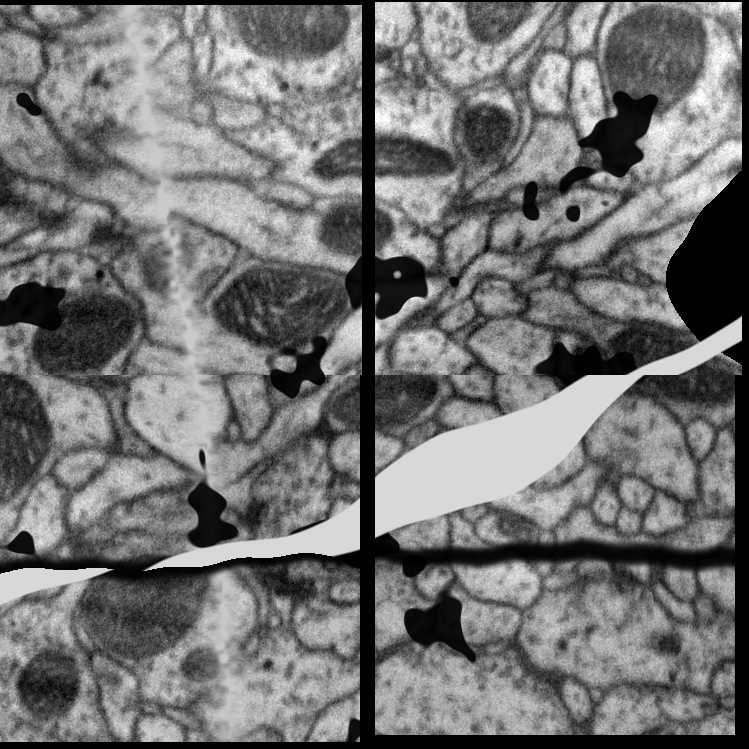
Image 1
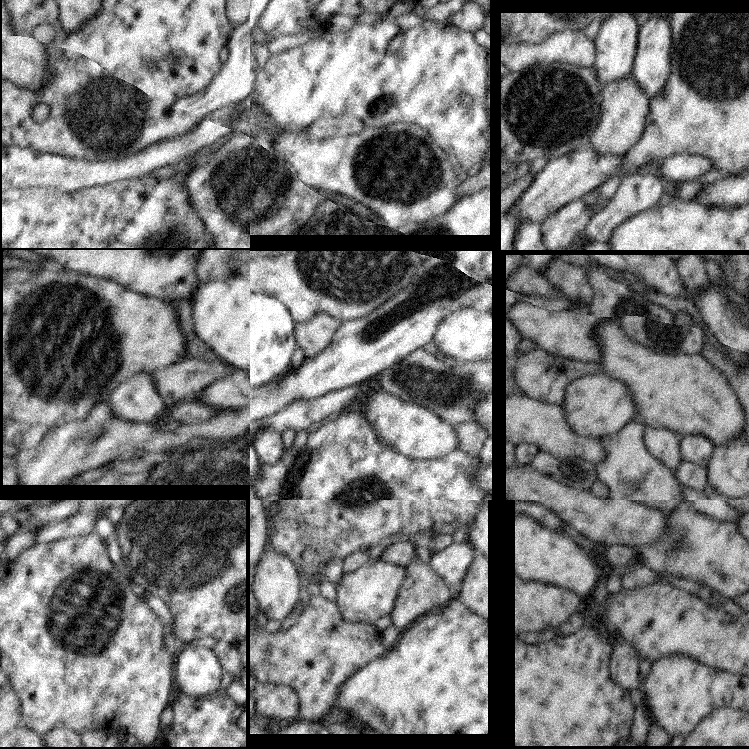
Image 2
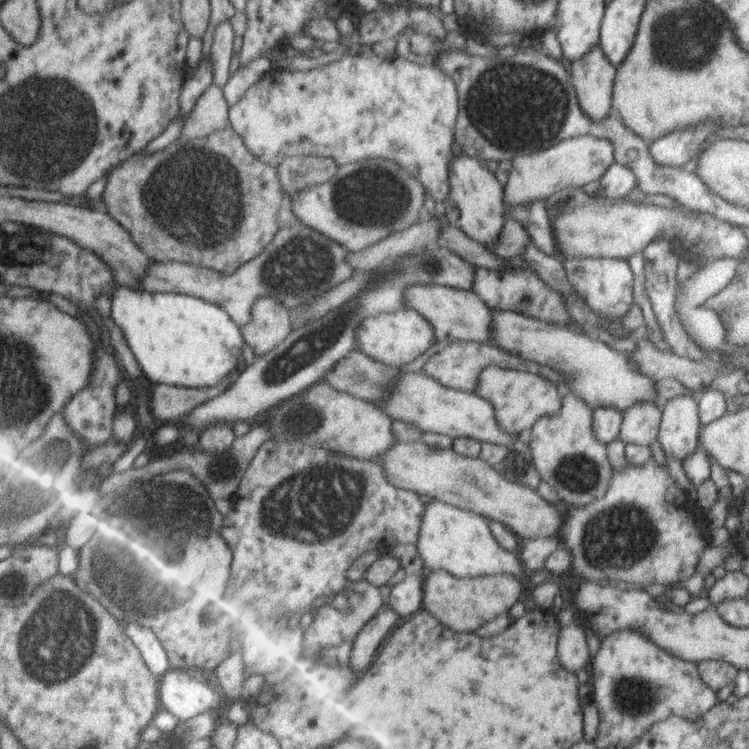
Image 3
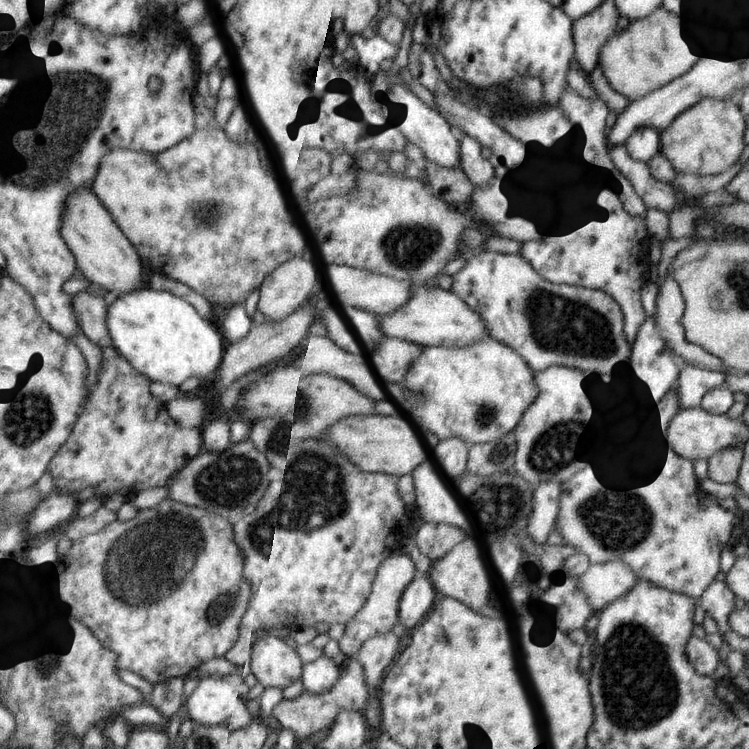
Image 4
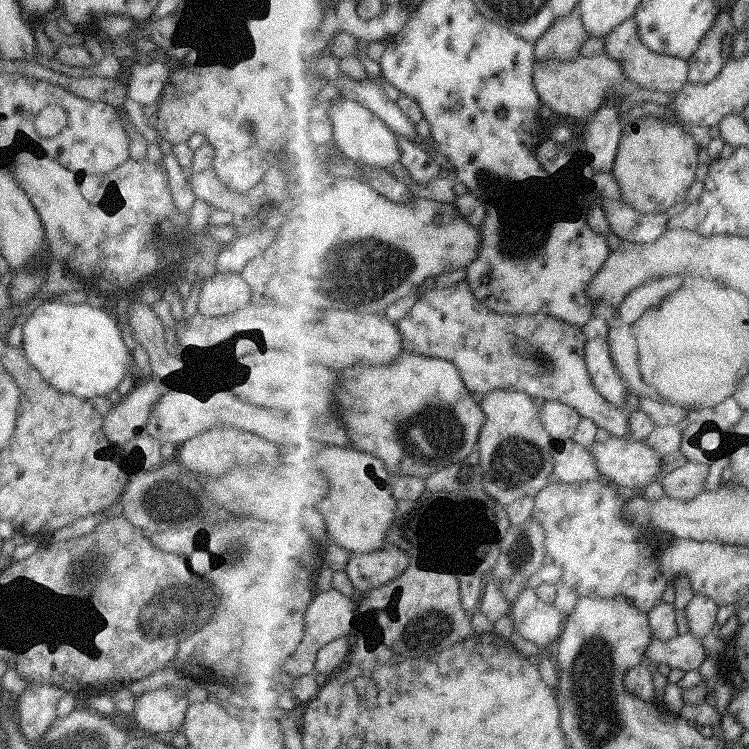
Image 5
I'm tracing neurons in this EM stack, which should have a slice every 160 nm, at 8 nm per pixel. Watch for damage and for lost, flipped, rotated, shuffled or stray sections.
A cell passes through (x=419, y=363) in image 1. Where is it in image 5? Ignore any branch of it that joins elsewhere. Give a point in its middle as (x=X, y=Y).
(x=284, y=381)

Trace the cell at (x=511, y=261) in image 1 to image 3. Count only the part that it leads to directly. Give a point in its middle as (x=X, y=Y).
(x=618, y=183)

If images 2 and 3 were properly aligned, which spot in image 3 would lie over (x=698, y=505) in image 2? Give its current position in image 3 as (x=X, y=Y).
(x=636, y=500)

